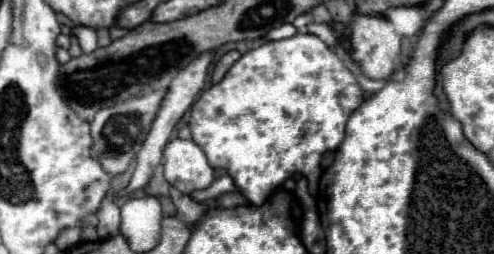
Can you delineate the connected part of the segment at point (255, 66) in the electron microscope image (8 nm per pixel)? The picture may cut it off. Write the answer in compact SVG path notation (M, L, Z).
M297 33L295 37L269 41L245 53L227 71L223 81L209 87L209 91L203 91L191 107L189 129L193 141L205 151L209 163L215 169L227 169L249 203L261 207L271 191L295 173L305 175L312 195L318 192L321 157L339 147L345 135L347 119L363 103L363 99L359 83L343 61L319 37Z

